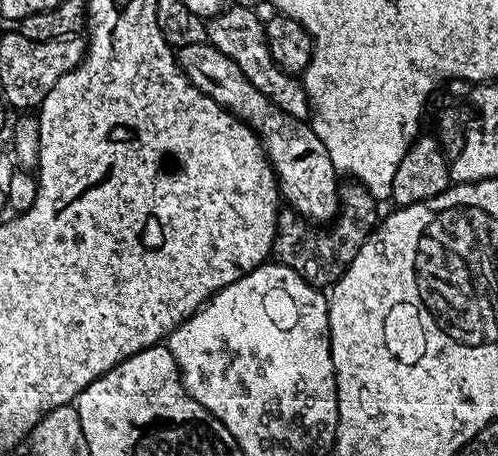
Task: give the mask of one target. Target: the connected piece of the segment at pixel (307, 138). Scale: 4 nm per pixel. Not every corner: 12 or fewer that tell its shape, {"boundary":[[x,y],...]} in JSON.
{"boundary":[[208,41],[179,46],[200,93],[258,135],[289,210],[340,211],[340,172],[284,113]]}

